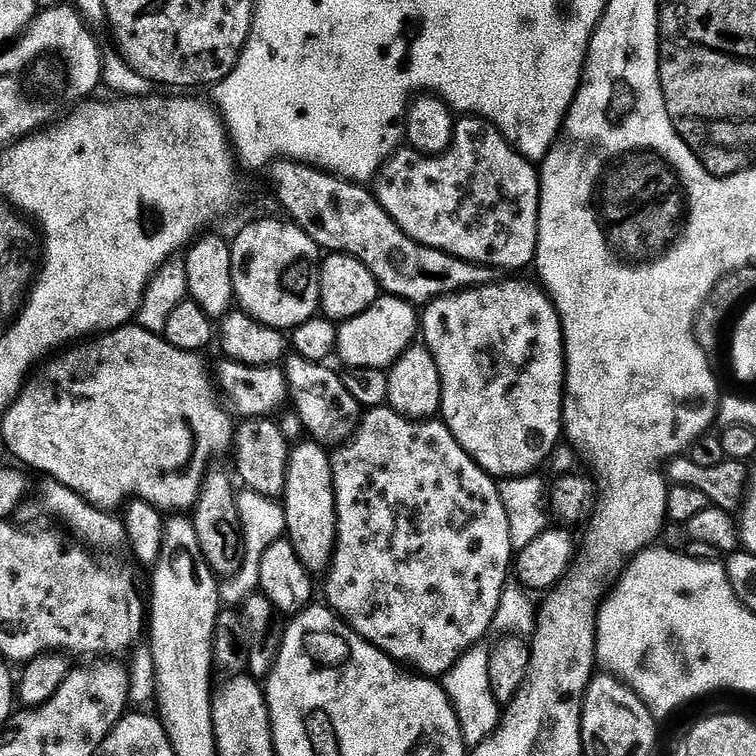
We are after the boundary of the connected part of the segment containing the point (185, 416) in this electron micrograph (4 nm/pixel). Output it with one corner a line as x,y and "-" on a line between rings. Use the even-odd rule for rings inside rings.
139,326
113,328
111,332
103,333
99,339
100,341
96,341
96,338
92,338
87,342
77,343
75,346
61,351
59,355
57,355
61,355
57,360
49,359
47,363
25,383
24,387
20,389
20,395
13,399
12,403
8,405
8,411
3,413
2,416
2,420
4,420
5,446
8,447
22,463
29,464
30,467
37,468
40,472
49,472
49,474
53,476
53,481
55,481
56,484
64,484
70,490
80,495
85,503
91,504
95,509
116,510
114,508
118,507
120,503
123,505
133,498
137,501
148,503
164,514
184,514
189,510
195,509
196,500
200,496
200,487
204,484
205,469
203,470
203,468
206,467
215,456
226,451
227,448
229,451
234,444
234,423
232,424
231,418
228,417
229,409
222,403
222,396
218,391
217,385
214,383
213,373
211,376
211,374
204,369
204,364
200,361
201,357
197,355
197,353
178,350
174,346
167,344
163,335
150,333
-
188,432
192,435
192,457
190,457
189,460

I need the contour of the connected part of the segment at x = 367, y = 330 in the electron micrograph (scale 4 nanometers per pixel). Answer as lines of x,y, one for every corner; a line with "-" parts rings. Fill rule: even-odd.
382,294
362,314
339,325
336,351
349,368
370,366
387,370
408,348
413,347
415,340
412,339
415,336
417,339
417,309
409,301
401,300
399,296

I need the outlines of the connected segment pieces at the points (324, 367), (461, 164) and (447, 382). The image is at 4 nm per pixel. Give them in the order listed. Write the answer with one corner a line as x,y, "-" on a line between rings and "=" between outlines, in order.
292,354
283,361
282,371
288,380
291,407
302,418
302,426
311,443
325,450
335,450
343,448
356,435
360,428
362,409
358,402
354,402
350,390
346,390
343,375
328,367
332,366
327,363
315,364
=
460,118
455,121
452,134
452,145
443,156
429,156
427,158
419,152
400,150
389,159
388,163
378,173
378,199
380,205
394,218
394,222
414,242
418,242
427,248
433,248
439,252
445,252
447,256
454,256
457,260
467,260
470,264
478,264
489,270
495,268
524,268
533,263
536,258
536,239
538,238
538,222
540,221
540,173
537,165
524,157
521,152
509,144
493,125
479,118
=
504,280
501,284
489,282
456,292
438,296
422,312
422,344
432,355
440,375
439,419
454,434
454,438
466,450
470,459
493,478
515,478
537,471
544,459
557,451
556,443
562,440
562,415
564,410
564,332
560,329
560,315
551,300
539,287
531,288
520,280

